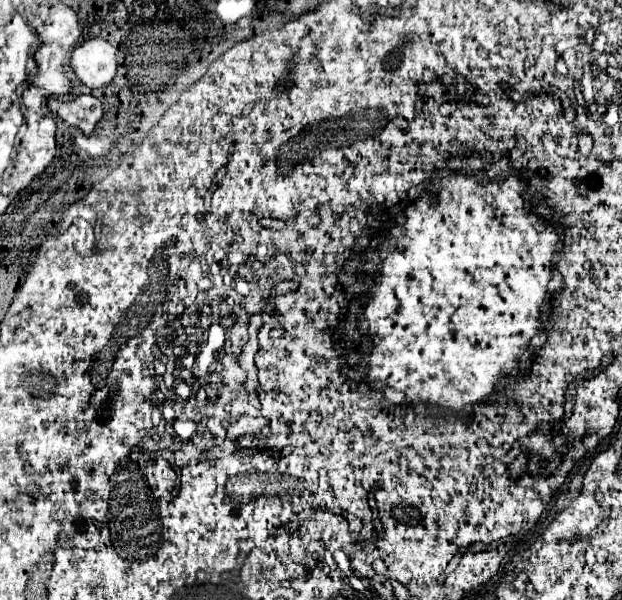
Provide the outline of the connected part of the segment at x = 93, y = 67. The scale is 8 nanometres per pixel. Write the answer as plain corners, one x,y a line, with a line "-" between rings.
88,39
72,53
72,69
76,77
90,89
100,89
108,85
118,69
116,47
102,39

